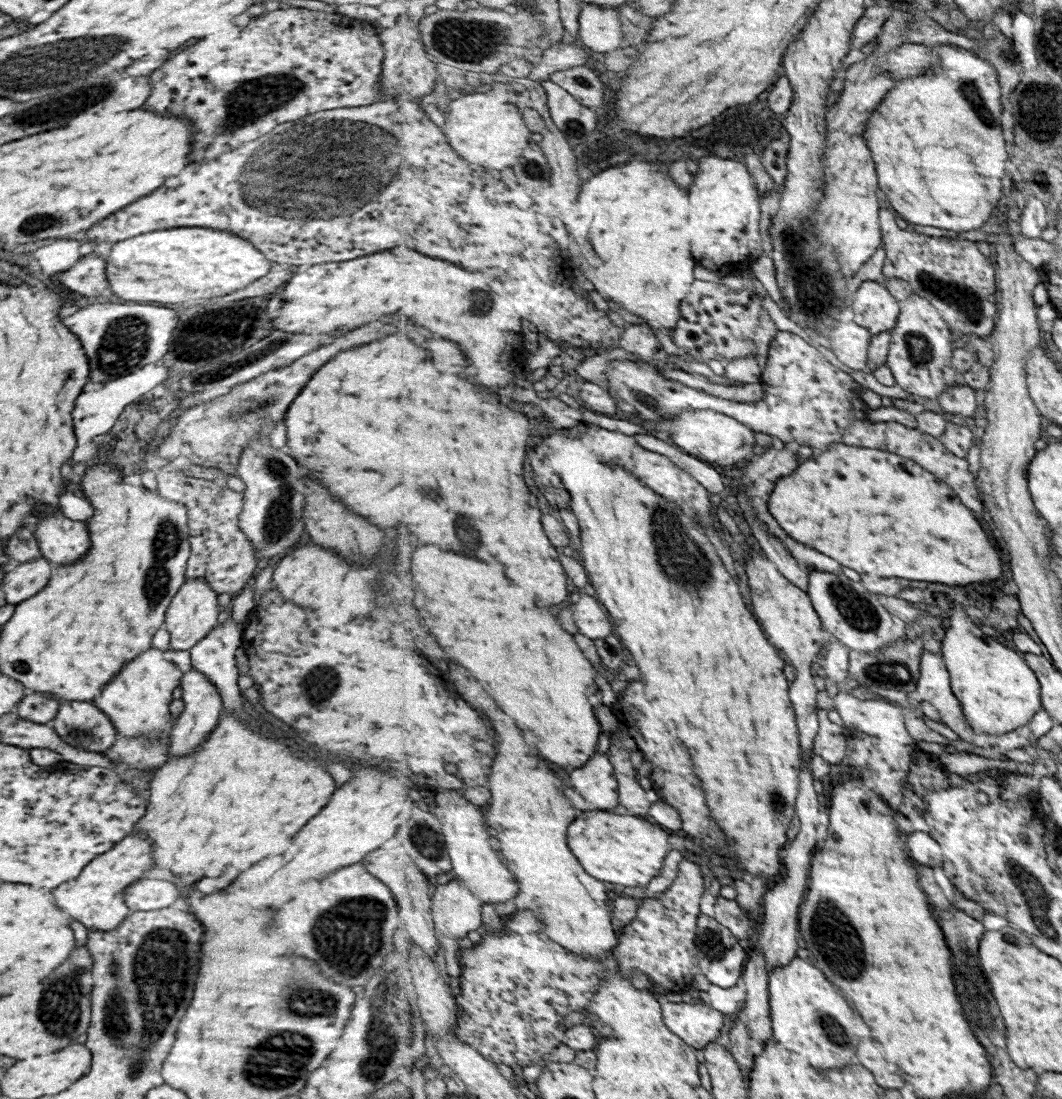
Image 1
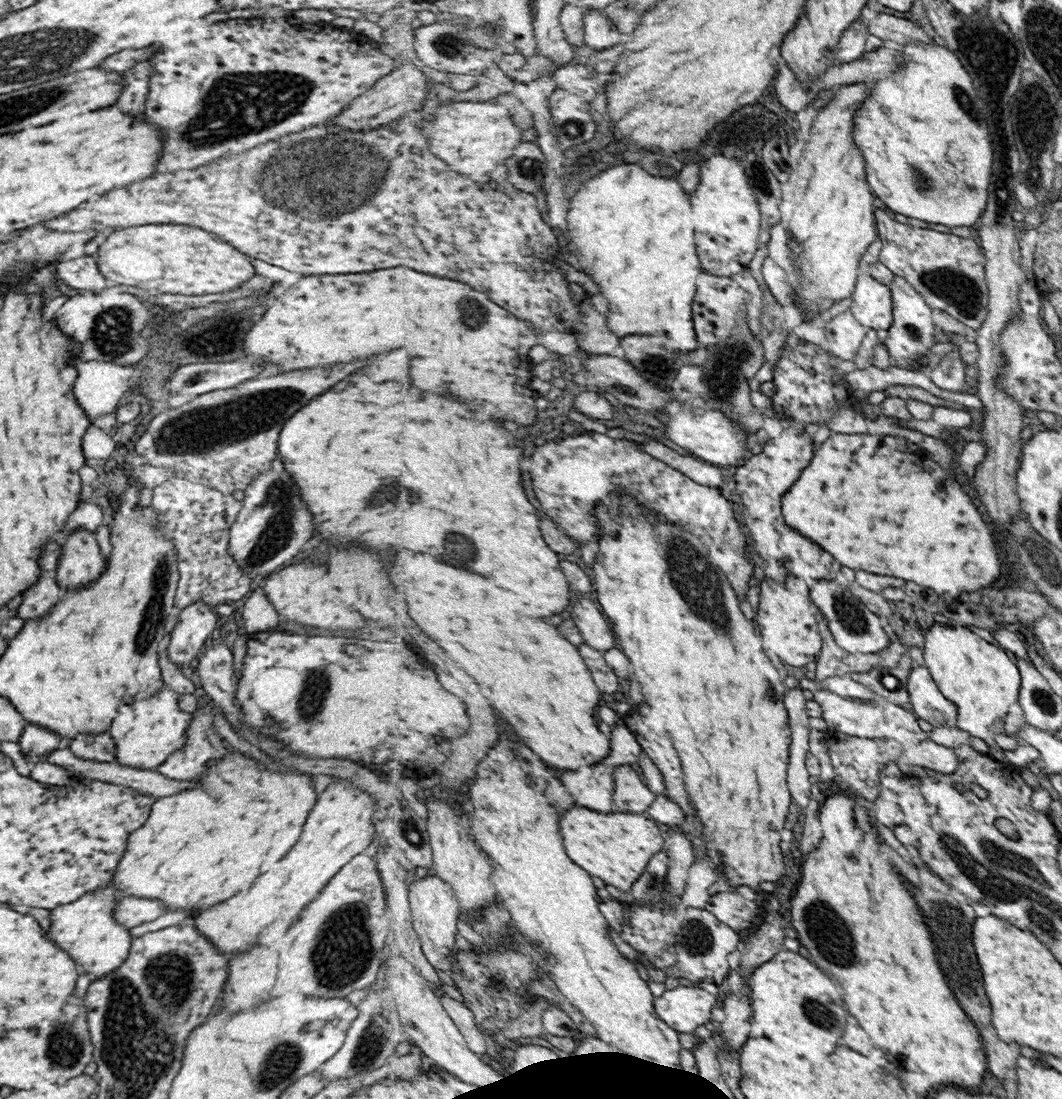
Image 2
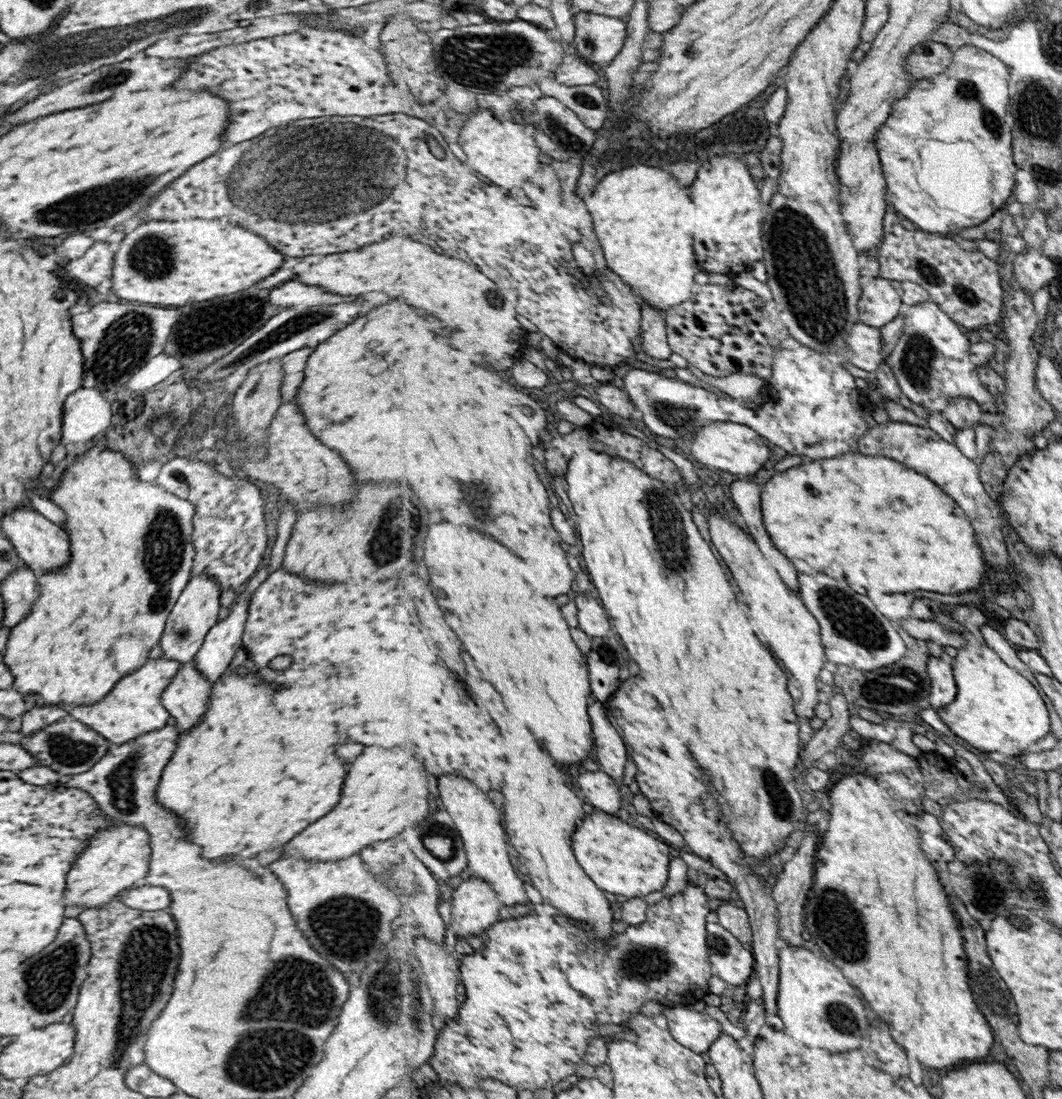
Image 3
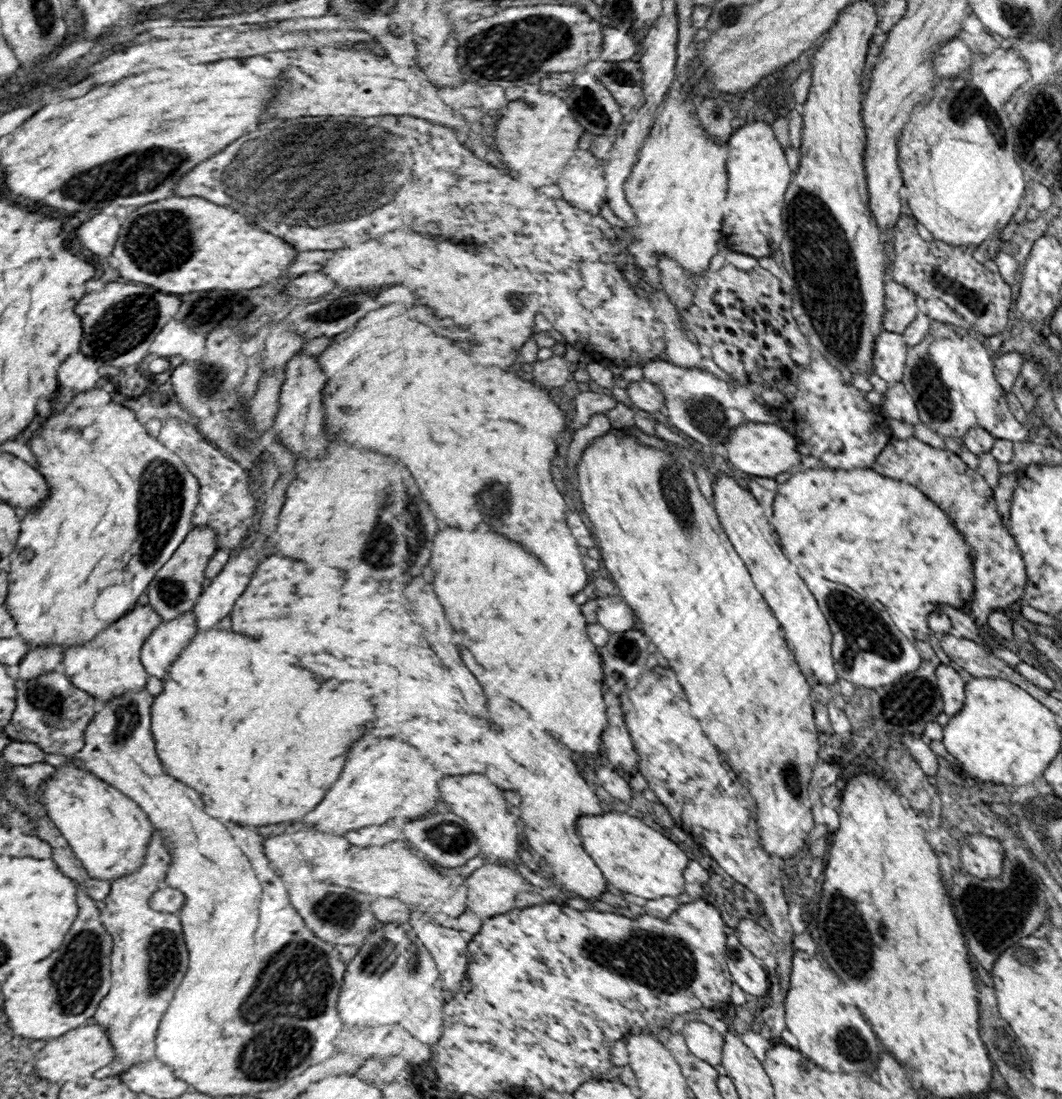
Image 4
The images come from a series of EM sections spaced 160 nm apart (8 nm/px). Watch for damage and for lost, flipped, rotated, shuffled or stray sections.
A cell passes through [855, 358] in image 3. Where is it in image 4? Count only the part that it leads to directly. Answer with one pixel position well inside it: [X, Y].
[892, 350]

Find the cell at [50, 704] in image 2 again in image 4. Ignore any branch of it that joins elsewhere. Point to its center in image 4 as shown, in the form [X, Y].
[117, 506]

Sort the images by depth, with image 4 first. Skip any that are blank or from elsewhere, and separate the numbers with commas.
4, 3, 1, 2

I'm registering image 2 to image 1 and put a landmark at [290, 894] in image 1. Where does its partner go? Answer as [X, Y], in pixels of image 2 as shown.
[285, 894]

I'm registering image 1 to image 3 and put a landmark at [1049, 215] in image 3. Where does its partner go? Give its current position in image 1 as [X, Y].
[1056, 225]

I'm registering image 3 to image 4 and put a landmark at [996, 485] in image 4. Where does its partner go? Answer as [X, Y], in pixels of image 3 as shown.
[992, 470]

